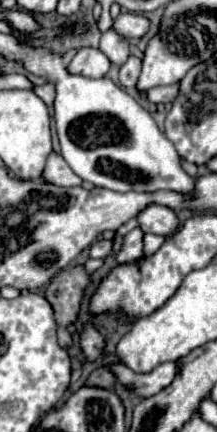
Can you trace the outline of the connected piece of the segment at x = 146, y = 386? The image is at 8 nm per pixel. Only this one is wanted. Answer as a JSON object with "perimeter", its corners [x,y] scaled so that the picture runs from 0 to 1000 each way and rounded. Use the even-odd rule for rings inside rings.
{"perimeter":[[[493,822],[484,845],[502,845],[521,854],[521,863],[539,868],[539,877],[585,891],[631,919],[668,924],[696,919],[714,910],[733,910],[742,900],[760,900],[797,873],[816,868],[816,845],[806,840],[751,840],[724,845],[705,859],[687,863],[622,863],[613,854],[585,854],[567,840],[530,836],[530,822]]]}

